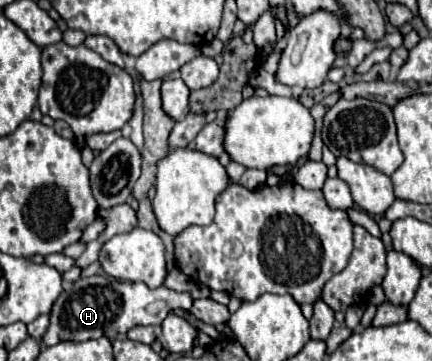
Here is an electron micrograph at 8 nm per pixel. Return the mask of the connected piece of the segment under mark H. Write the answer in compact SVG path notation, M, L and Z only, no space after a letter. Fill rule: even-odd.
M99 275L77 279L71 291L63 291L57 299L57 305L51 309L51 321L41 345L55 345L61 341L89 341L107 337L113 341L119 333L125 333L137 325L161 325L163 319L177 309L189 311L193 305L191 293L177 293L165 285L149 289L145 283L105 279Z

